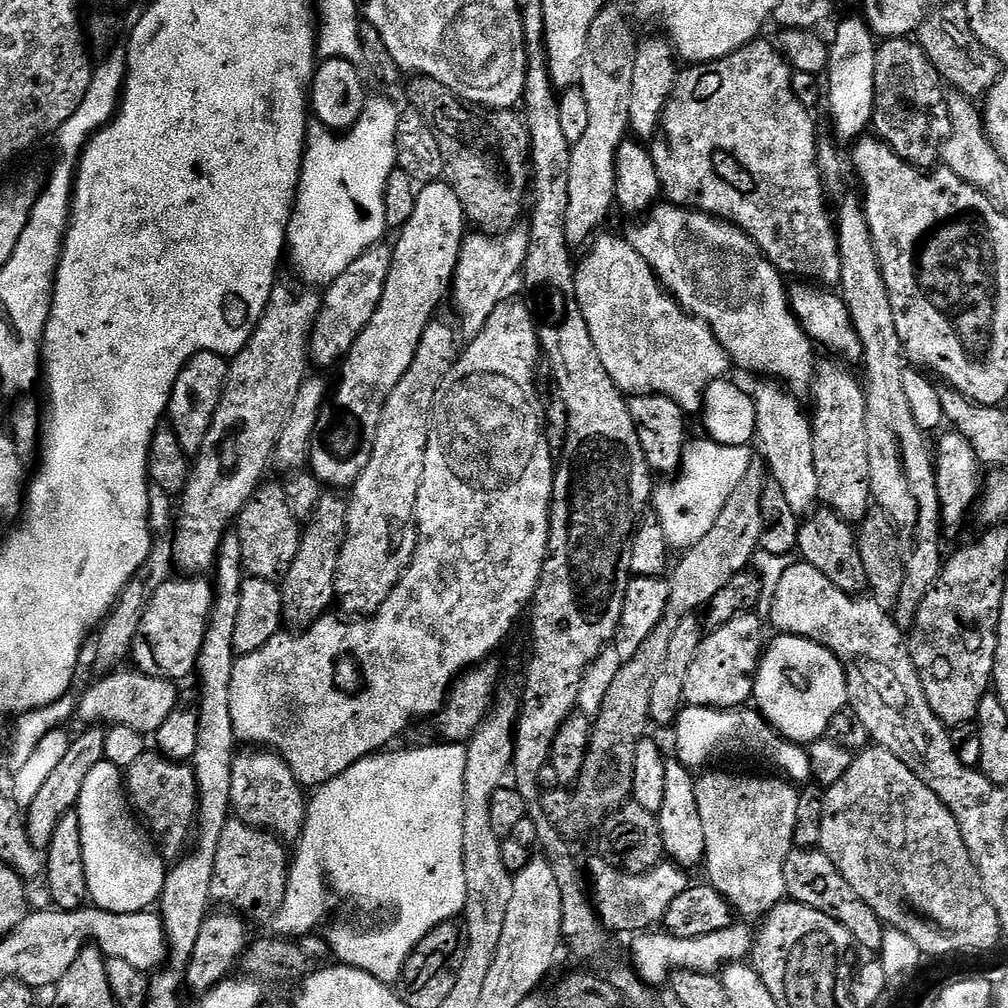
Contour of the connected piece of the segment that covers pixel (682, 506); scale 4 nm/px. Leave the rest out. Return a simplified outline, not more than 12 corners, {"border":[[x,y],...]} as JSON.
{"border":[[691,441],[650,503],[671,549],[700,544],[753,467],[751,445]]}

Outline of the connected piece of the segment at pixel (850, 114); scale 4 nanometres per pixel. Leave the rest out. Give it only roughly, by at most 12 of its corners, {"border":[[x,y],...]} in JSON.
{"border":[[861,17],[828,44],[826,104],[835,132],[873,121],[876,38]]}

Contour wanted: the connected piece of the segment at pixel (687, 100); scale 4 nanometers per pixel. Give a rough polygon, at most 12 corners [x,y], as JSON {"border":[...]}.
{"border":[[757,38],[675,77],[651,167],[839,285],[813,113]]}

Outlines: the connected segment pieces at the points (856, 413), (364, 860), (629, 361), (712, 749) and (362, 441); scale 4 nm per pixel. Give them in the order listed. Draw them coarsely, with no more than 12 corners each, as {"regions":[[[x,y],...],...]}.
{"regions":[[[815,369],[819,499],[852,526],[872,500],[861,381]],[[464,744],[381,750],[307,801],[275,931],[396,982],[464,912]],[[623,235],[575,269],[625,394],[701,411],[730,357]],[[685,707],[676,752],[700,770],[745,744],[789,781],[813,779],[812,757],[759,711]],[[425,184],[339,365],[310,471],[366,470],[390,390],[456,278],[466,217]]]}

